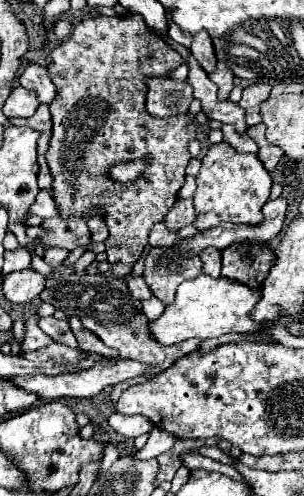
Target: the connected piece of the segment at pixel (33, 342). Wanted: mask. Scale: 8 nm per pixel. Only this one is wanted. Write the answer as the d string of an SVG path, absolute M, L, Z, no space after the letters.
M31 315L27 319L27 325L25 325L25 341L21 345L23 351L35 351L35 349L41 349L41 347L53 343L53 339L39 329L37 319L39 319L39 315Z

